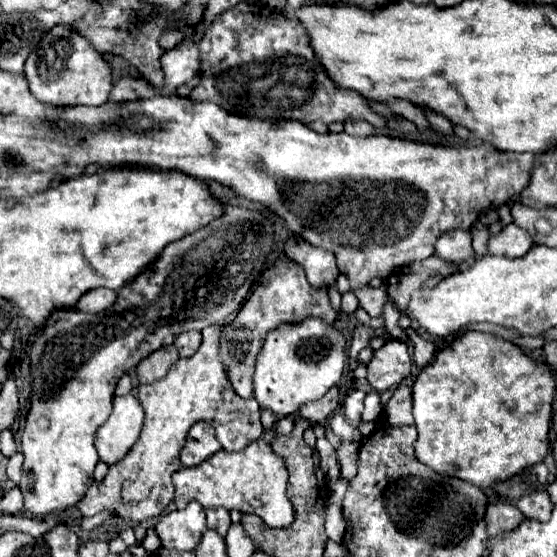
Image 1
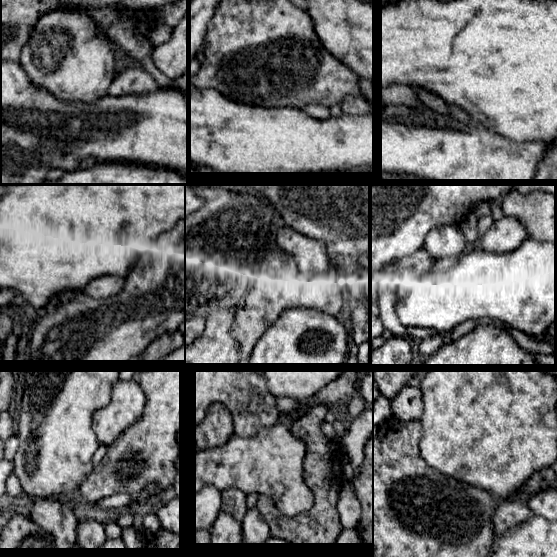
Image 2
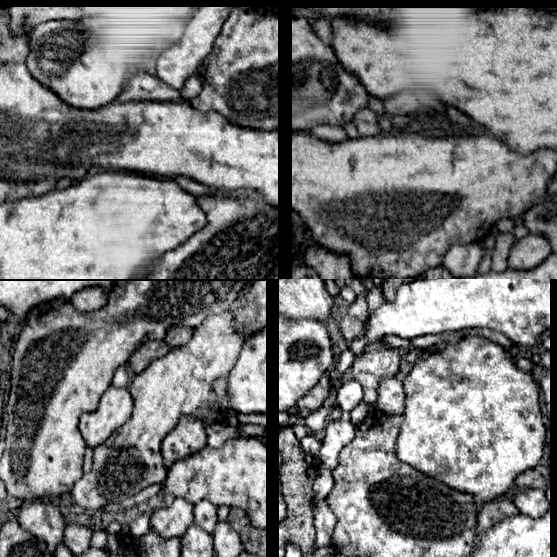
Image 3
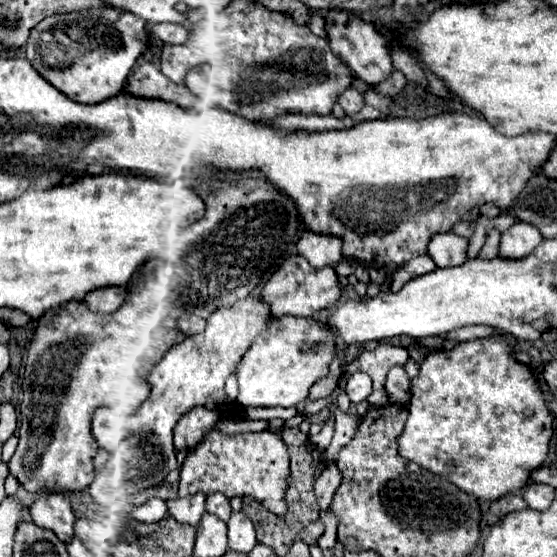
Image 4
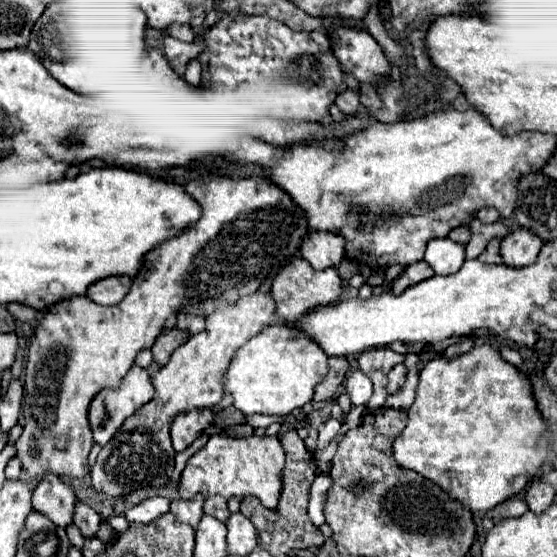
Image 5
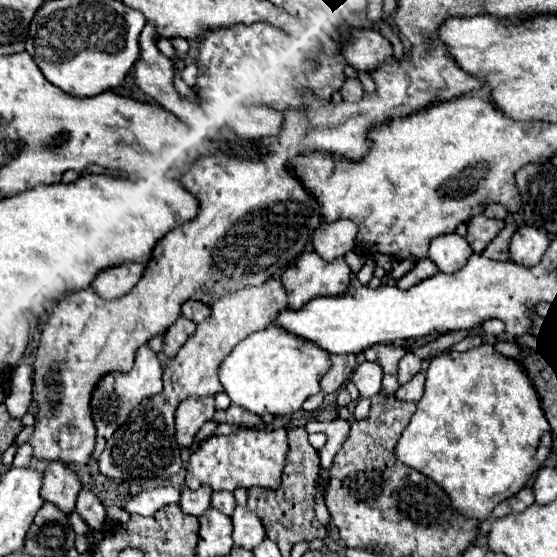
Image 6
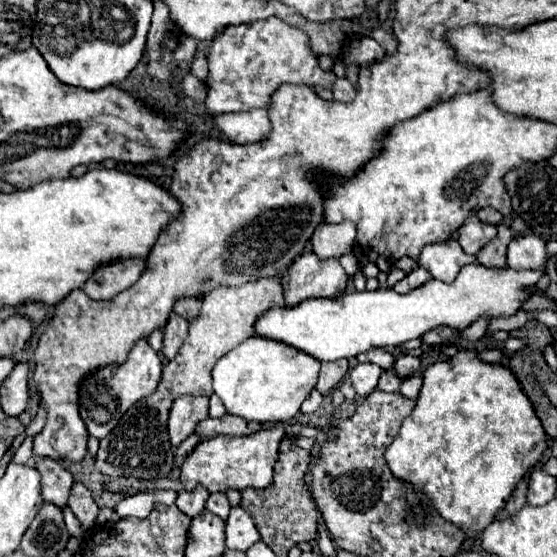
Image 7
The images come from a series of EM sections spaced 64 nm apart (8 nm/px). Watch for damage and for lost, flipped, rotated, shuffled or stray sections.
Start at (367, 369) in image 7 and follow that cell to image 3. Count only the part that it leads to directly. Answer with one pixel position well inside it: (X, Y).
(351, 393)

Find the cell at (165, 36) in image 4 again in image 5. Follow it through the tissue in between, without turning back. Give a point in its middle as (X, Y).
(183, 33)

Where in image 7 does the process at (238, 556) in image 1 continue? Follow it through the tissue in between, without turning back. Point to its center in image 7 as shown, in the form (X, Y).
(242, 533)

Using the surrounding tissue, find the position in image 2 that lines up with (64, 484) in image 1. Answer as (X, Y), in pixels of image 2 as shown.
(63, 474)

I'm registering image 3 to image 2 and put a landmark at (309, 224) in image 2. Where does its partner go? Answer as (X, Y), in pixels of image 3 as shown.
(333, 241)

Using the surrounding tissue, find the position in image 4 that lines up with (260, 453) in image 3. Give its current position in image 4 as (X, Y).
(274, 446)

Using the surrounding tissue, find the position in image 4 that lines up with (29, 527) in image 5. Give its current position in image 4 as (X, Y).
(28, 532)

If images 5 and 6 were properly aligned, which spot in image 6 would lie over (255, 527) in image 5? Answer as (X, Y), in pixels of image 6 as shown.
(261, 522)

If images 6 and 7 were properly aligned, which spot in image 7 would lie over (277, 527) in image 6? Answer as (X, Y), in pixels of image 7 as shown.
(271, 532)

